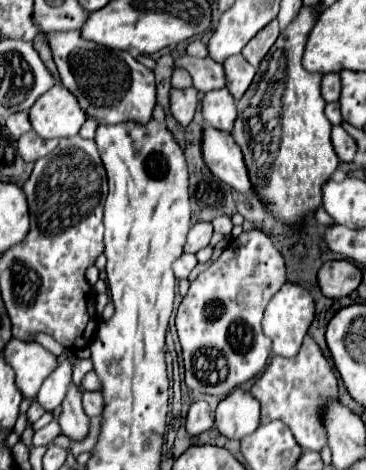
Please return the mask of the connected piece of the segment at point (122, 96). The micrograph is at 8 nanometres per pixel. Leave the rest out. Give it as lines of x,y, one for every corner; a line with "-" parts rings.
79,30
45,32
45,40
53,52
53,62
59,68
63,86
73,92
87,116
99,124
117,122
149,122
155,106
155,76
139,64
129,52
111,50
97,42
89,42

